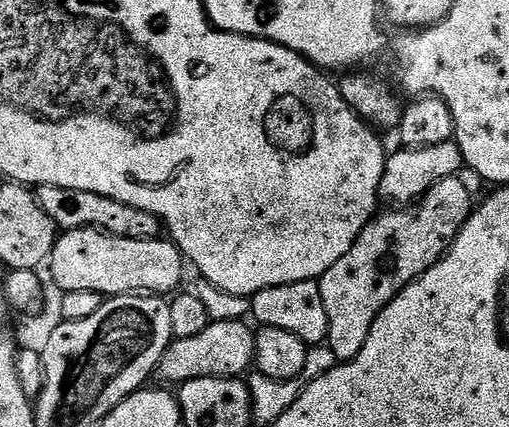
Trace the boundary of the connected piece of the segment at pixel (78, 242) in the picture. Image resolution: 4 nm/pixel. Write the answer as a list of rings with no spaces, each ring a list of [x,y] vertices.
[[[78,228],[63,232],[56,239],[49,269],[51,280],[59,287],[60,293],[93,290],[110,298],[128,294],[174,293],[183,280],[183,264],[185,268],[183,253],[170,239],[121,238],[98,228]]]

